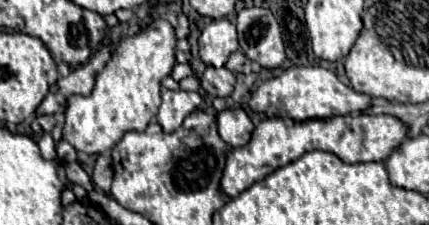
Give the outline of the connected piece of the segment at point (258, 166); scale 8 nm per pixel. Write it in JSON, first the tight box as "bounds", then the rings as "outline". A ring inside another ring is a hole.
{"bounds":[220,113,408,197],"outline":[[[352,113],[344,117],[328,117],[328,119],[308,119],[308,121],[292,121],[282,117],[268,117],[260,121],[252,139],[244,147],[236,147],[228,153],[226,169],[220,181],[220,187],[226,195],[236,197],[256,181],[268,177],[272,171],[296,161],[308,151],[330,151],[338,155],[346,163],[364,163],[364,161],[386,161],[390,153],[400,147],[400,143],[408,135],[408,125],[392,115],[368,115],[368,113]]]}

